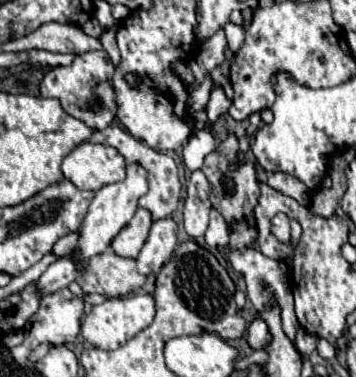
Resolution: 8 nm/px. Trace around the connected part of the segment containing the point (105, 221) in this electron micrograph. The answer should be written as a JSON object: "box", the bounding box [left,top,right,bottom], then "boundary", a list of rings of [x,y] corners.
{"box":[76,162,148,262],"boundary":[[[132,162],[126,166],[126,178],[114,184],[106,184],[102,186],[98,192],[94,192],[94,200],[88,208],[88,214],[84,218],[82,230],[80,230],[80,240],[76,250],[82,252],[82,260],[86,262],[90,256],[104,252],[112,238],[128,224],[128,220],[134,216],[136,208],[138,208],[138,200],[142,194],[146,194],[148,190],[148,178],[146,178],[146,170],[142,166],[138,166],[138,162]]]}

